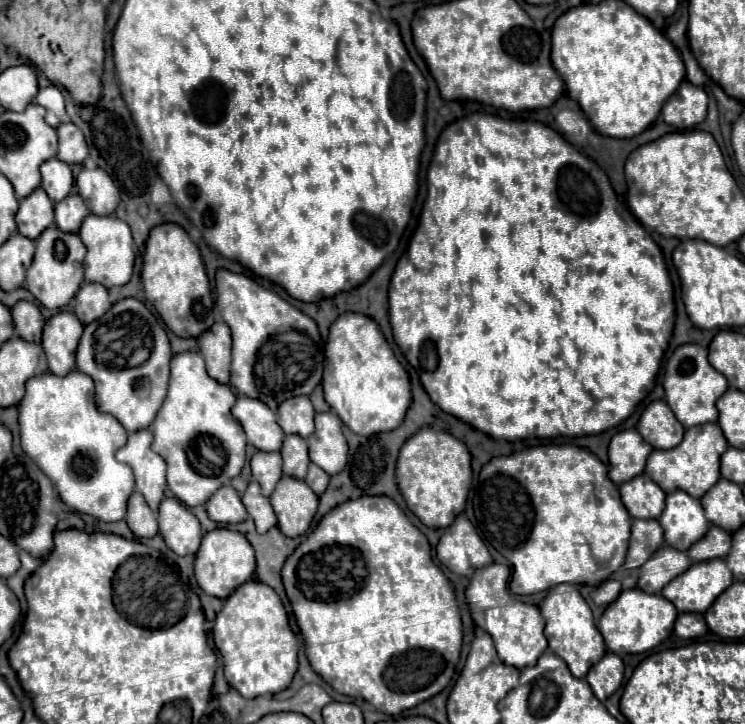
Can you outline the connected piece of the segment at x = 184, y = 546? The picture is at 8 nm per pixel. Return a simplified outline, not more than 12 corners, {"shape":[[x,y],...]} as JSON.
{"shape":[[164,499],[160,535],[176,555],[194,555],[202,529],[178,499]]}

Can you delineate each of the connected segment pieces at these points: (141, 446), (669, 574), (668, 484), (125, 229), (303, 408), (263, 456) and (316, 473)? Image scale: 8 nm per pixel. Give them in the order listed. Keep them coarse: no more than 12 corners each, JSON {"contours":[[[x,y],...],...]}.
{"contours":[[[152,431],[128,435],[116,459],[132,467],[136,491],[156,513],[166,463],[152,451]],[[664,545],[640,567],[638,589],[660,593],[692,561]],[[718,423],[654,449],[644,473],[666,493],[702,495],[728,449]],[[88,215],[84,279],[126,285],[134,239],[118,217]],[[308,397],[280,403],[278,425],[286,435],[314,433]],[[258,451],[252,461],[252,477],[264,497],[282,477],[280,453]],[[310,463],[304,481],[316,495],[328,487],[328,477],[318,465]]]}

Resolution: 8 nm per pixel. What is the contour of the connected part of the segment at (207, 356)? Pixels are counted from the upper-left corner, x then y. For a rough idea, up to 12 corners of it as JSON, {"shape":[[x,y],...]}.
{"shape":[[226,323],[198,337],[208,375],[230,379],[232,337]]}

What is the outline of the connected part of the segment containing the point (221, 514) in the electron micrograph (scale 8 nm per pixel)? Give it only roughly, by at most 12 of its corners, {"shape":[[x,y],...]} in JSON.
{"shape":[[220,487],[206,511],[216,523],[248,517],[234,487]]}

